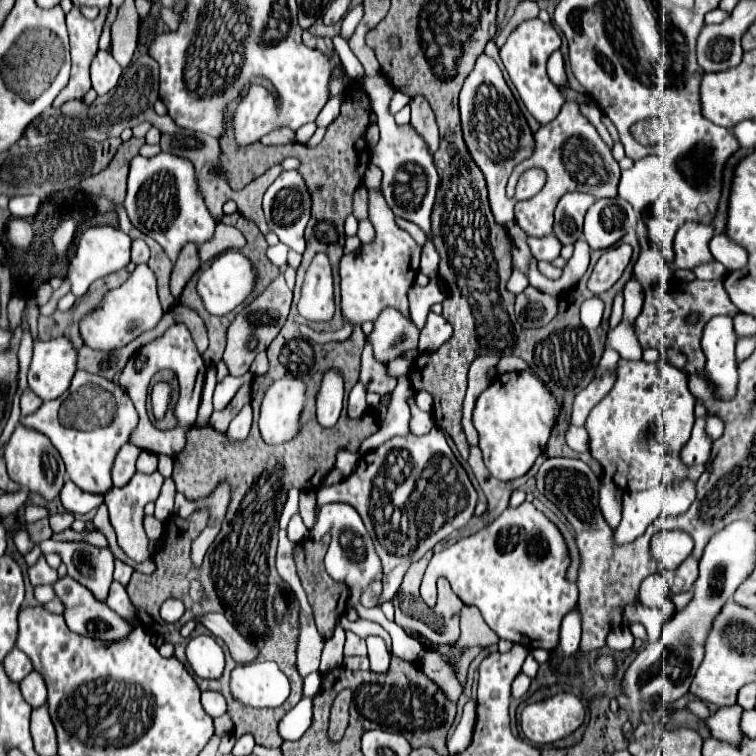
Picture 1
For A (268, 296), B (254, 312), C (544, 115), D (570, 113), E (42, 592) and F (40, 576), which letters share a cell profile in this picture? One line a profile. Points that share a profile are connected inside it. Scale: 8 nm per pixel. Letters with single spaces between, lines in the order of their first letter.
A B
C
D
E
F

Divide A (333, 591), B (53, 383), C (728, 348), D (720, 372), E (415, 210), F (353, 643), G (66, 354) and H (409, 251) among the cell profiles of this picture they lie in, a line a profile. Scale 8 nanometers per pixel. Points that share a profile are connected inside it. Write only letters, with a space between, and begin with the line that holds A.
A
B G
C D
E
F
H

